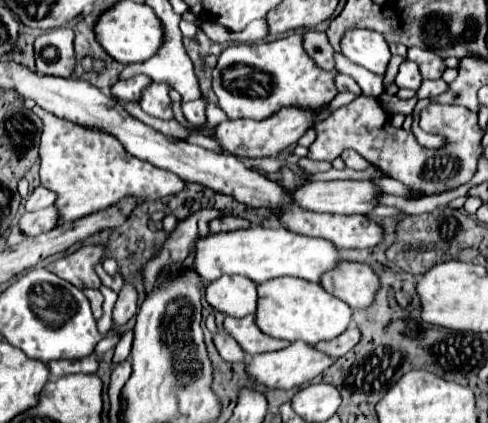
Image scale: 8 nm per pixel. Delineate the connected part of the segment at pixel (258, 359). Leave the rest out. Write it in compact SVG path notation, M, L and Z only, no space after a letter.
M292 342L288 348L284 350L276 350L276 352L266 352L266 354L256 354L248 360L248 368L246 372L266 384L268 388L282 388L282 390L290 390L290 388L298 388L304 382L314 380L318 374L322 374L328 366L332 366L332 362L336 362L334 358L330 358L328 354L320 354L320 350L316 350L314 346L306 344L306 342Z

